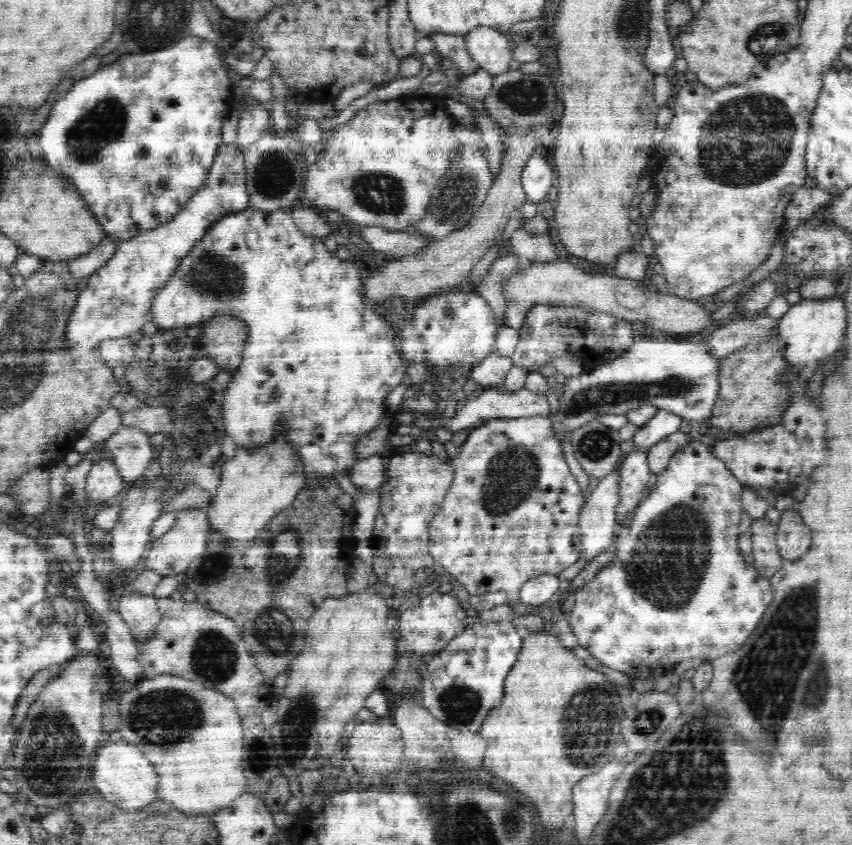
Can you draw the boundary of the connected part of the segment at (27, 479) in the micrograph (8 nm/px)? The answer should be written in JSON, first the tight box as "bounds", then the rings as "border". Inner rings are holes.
{"bounds":[5,468,51,518],"border":[[[49,468],[32,469],[17,478],[5,494],[17,498],[19,514],[32,518],[38,514],[48,513],[51,508],[49,484]]]}

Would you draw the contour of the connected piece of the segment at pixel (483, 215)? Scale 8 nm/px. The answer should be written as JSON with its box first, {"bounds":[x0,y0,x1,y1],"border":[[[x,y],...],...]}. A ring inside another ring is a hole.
{"bounds":[362,130,537,309],"border":[[[525,130],[527,133],[523,132],[521,135],[512,134],[502,137],[504,161],[499,176],[494,180],[486,201],[478,213],[474,214],[472,220],[462,230],[432,242],[428,249],[414,256],[388,259],[383,270],[378,270],[366,278],[366,282],[362,285],[366,286],[364,296],[368,300],[366,304],[369,307],[382,309],[382,304],[388,300],[388,296],[394,296],[394,294],[400,301],[421,303],[425,298],[438,293],[464,287],[476,262],[486,254],[504,232],[510,220],[510,214],[514,210],[522,210],[526,201],[521,176],[526,162],[533,154],[537,139],[534,137],[534,131]],[[372,302],[374,302],[374,307],[372,307]]]}

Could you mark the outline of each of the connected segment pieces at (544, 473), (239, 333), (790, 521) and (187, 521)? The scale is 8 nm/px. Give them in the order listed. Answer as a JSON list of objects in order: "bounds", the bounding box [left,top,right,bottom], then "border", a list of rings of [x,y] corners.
[{"bounds":[429,416,586,596],"border":[[[531,416],[522,418],[496,418],[489,419],[481,425],[472,429],[460,453],[451,459],[453,464],[453,481],[443,498],[442,506],[434,515],[429,526],[429,551],[436,564],[441,564],[444,572],[452,574],[462,588],[472,596],[488,594],[488,592],[508,592],[519,591],[521,586],[531,578],[542,576],[542,574],[553,574],[558,576],[562,570],[578,562],[580,558],[580,525],[579,516],[586,502],[586,492],[578,485],[576,478],[570,471],[570,466],[564,457],[558,435],[552,429],[552,419],[547,416]]]},{"bounds":[199,315,248,373],"border":[[[225,315],[208,320],[199,330],[207,356],[219,368],[233,373],[243,359],[245,343],[248,342],[248,326],[236,317]]]},{"bounds":[777,508,811,562],"border":[[[793,508],[781,513],[777,527],[777,545],[786,562],[796,561],[806,554],[806,550],[811,546],[810,530]]]},{"bounds":[142,508,211,577],"border":[[[200,508],[184,509],[176,511],[175,514],[174,526],[160,538],[153,539],[142,562],[143,568],[154,570],[163,577],[176,576],[176,574],[188,571],[188,566],[196,558],[200,558],[202,552],[206,550],[206,538],[211,531],[206,510]]]}]

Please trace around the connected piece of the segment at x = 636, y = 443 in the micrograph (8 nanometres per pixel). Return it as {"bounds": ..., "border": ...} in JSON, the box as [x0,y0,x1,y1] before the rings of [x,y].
{"bounds":[626,409,682,452],"border":[[[658,409],[646,424],[639,427],[626,448],[640,448],[648,452],[650,448],[664,440],[666,436],[678,432],[680,424],[682,424],[682,417],[670,411]]]}

